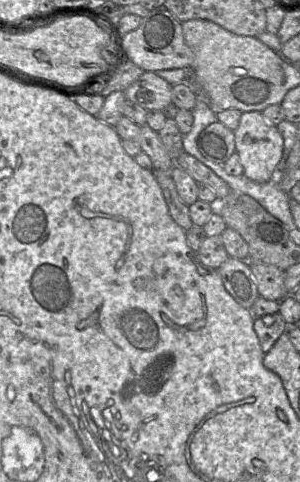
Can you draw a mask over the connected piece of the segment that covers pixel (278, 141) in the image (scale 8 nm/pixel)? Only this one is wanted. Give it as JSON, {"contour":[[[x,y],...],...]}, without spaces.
{"contour":[[[259,111],[242,112],[234,136],[235,152],[239,155],[244,176],[257,183],[266,183],[278,176],[284,141],[277,126],[269,124]]]}

